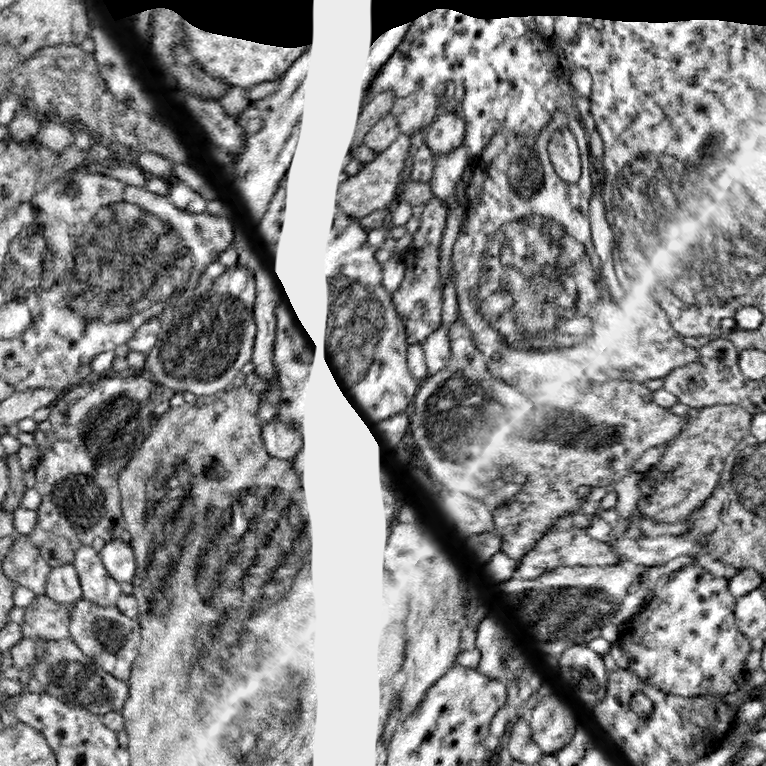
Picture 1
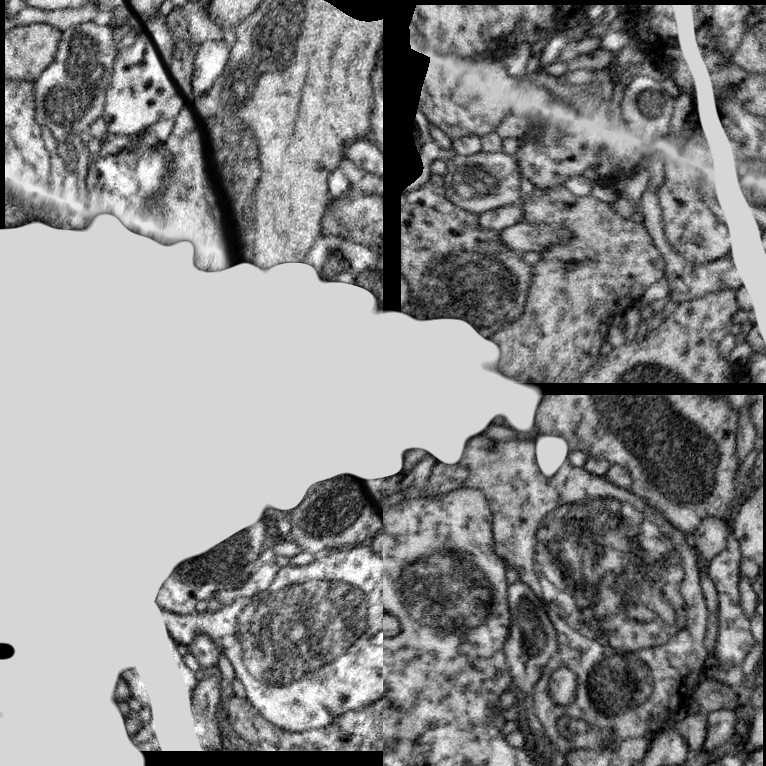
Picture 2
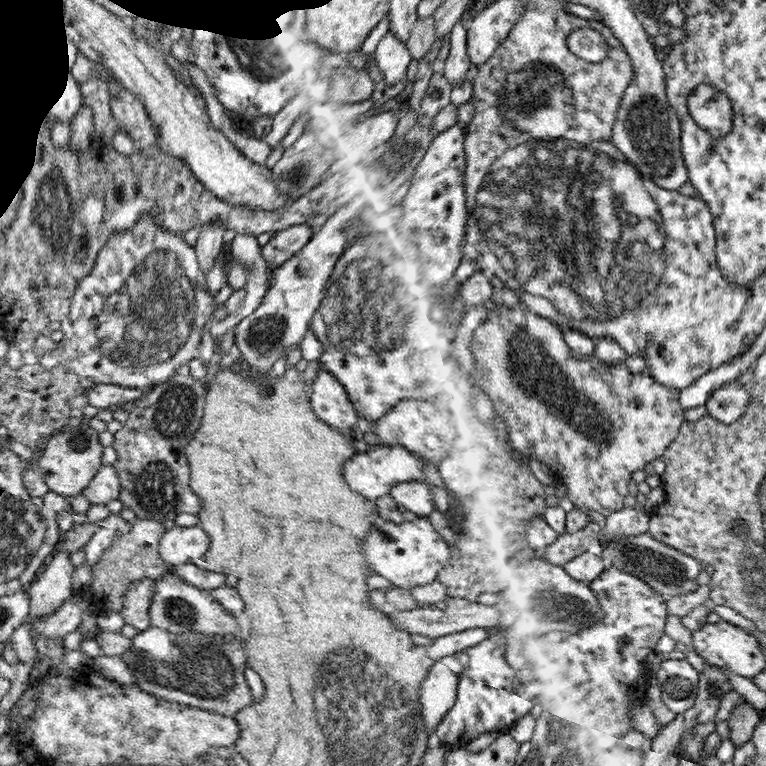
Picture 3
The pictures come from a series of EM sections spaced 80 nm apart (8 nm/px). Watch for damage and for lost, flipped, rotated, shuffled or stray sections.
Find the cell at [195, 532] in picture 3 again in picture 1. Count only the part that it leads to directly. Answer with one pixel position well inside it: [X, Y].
[120, 558]

